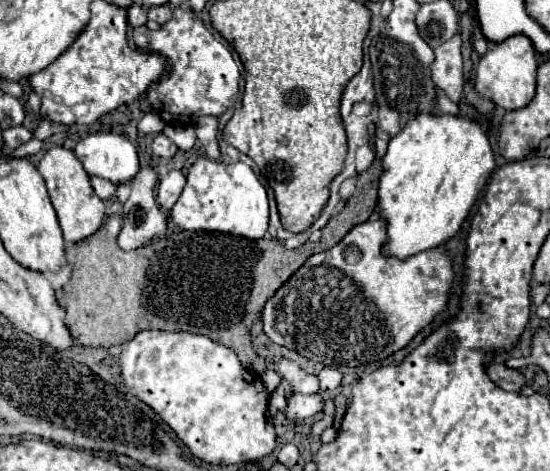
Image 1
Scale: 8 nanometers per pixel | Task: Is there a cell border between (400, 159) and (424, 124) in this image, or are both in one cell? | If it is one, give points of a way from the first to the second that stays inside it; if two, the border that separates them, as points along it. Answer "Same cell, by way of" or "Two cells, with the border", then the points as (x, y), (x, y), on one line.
Same cell, by way of (421, 149)

